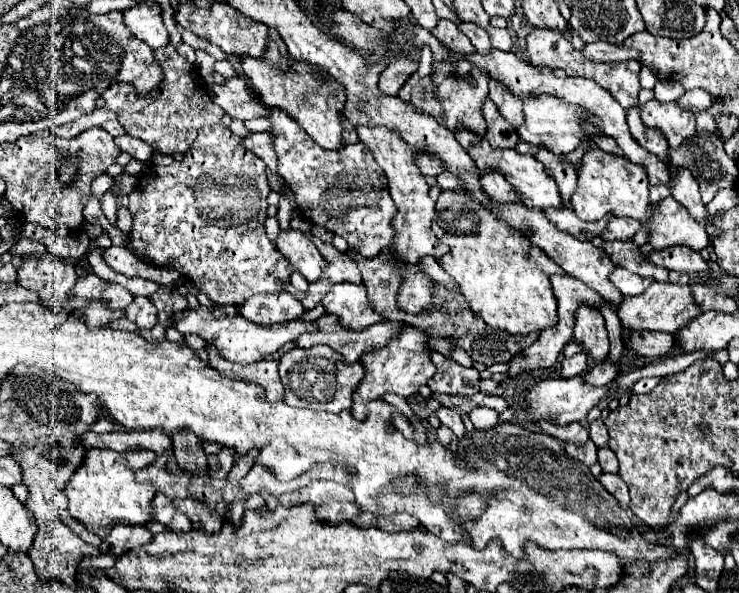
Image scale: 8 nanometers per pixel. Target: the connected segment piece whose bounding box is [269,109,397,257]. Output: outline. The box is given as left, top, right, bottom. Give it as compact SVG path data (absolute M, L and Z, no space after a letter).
M273 109L269 119L273 121L273 145L279 157L279 175L291 185L299 211L305 213L313 223L323 225L327 231L341 235L347 239L347 243L357 249L363 257L375 257L381 253L381 249L387 249L393 245L393 213L397 213L397 207L393 205L393 199L389 197L389 183L385 181L385 171L377 165L373 153L365 149L365 145L347 145L337 149L337 153L329 153L327 149L321 149L319 145L313 145L311 137L305 137L305 131L293 121L289 115L285 115L281 109Z

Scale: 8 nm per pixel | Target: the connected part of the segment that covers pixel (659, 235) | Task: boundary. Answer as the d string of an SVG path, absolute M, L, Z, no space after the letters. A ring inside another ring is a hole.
M673 197L653 205L653 217L645 223L651 227L649 243L653 249L667 249L675 245L685 245L693 251L709 247L709 237L705 237L705 227L699 225L683 205L677 205Z

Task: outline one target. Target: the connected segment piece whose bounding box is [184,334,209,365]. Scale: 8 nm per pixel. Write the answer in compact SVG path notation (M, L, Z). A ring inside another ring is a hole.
M194 334L184 336L184 343L187 347L191 347L205 364L209 364L207 351L205 351L204 346L205 341L201 337Z

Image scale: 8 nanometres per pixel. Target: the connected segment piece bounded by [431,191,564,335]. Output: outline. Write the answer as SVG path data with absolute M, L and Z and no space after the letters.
M443 191L437 199L437 213L431 229L449 247L449 253L439 259L439 265L453 277L453 281L457 281L457 287L465 295L471 311L479 315L489 327L497 327L513 335L527 335L557 323L557 299L553 297L549 277L563 274L563 269L526 237L503 223L489 207L481 205L469 193Z

